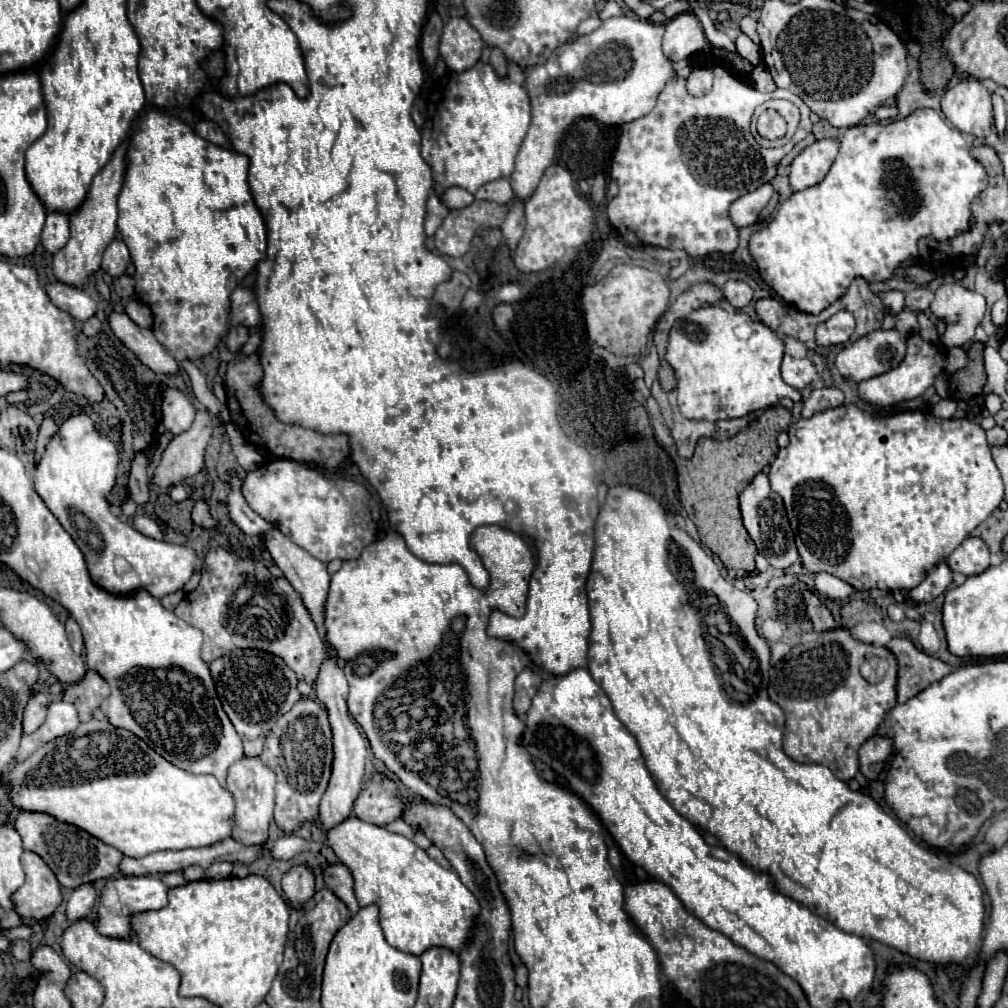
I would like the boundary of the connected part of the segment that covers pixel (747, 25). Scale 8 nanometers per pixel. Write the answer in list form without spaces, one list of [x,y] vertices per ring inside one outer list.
[[[743,17],[743,19],[741,19],[741,31],[743,31],[753,43],[759,45],[759,35],[757,35],[755,27],[757,27],[757,21],[755,21],[755,19],[751,19],[751,17]]]

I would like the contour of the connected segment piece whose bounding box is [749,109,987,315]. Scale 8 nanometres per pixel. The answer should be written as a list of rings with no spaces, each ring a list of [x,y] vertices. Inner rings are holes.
[[[919,109],[887,125],[855,125],[845,131],[839,155],[827,177],[813,187],[793,193],[779,207],[773,221],[753,233],[749,249],[759,265],[761,279],[789,305],[815,315],[829,307],[829,303],[835,303],[855,277],[863,277],[869,283],[887,281],[905,259],[917,257],[919,237],[947,241],[971,229],[971,205],[985,187],[985,167],[969,155],[969,145],[961,131],[949,127],[933,109]],[[889,161],[897,163],[901,175],[897,193],[885,187],[885,179],[889,179]]]

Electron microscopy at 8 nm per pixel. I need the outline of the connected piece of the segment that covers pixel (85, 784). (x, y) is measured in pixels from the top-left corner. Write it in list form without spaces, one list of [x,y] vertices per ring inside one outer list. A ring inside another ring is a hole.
[[[89,719],[83,723],[83,731],[59,737],[59,741],[49,741],[25,763],[19,763],[11,771],[9,781],[13,787],[7,793],[15,807],[25,811],[45,811],[65,823],[73,823],[135,859],[165,849],[209,847],[229,839],[233,831],[235,799],[213,775],[193,775],[175,767],[135,733],[117,729],[109,721]],[[95,733],[99,737],[91,739]]]

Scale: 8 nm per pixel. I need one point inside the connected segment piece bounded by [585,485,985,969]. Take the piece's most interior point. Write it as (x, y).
(720, 763)

